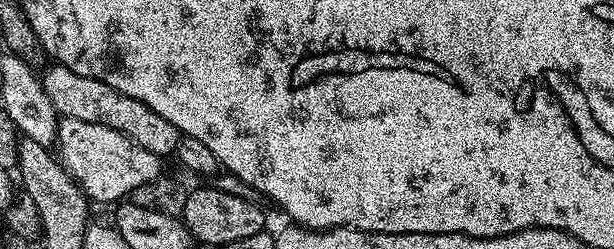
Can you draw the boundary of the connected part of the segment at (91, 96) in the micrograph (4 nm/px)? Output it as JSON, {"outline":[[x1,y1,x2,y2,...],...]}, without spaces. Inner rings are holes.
{"outline":[[51,65,47,72,42,72,41,80,45,94,52,101,53,109,59,117,117,129,117,133,129,137,137,145,141,145,141,149,149,149,149,153,160,157,174,156,181,138,177,125,172,125,170,121,165,121,165,117,153,113,149,105,141,105,141,101,133,101,133,97,117,93,117,89,105,85,105,81,81,77,68,67]]}

